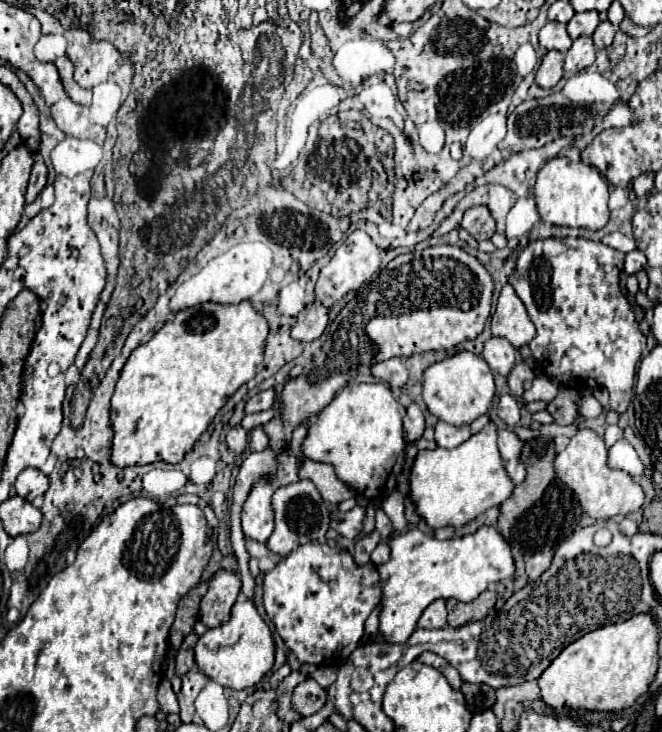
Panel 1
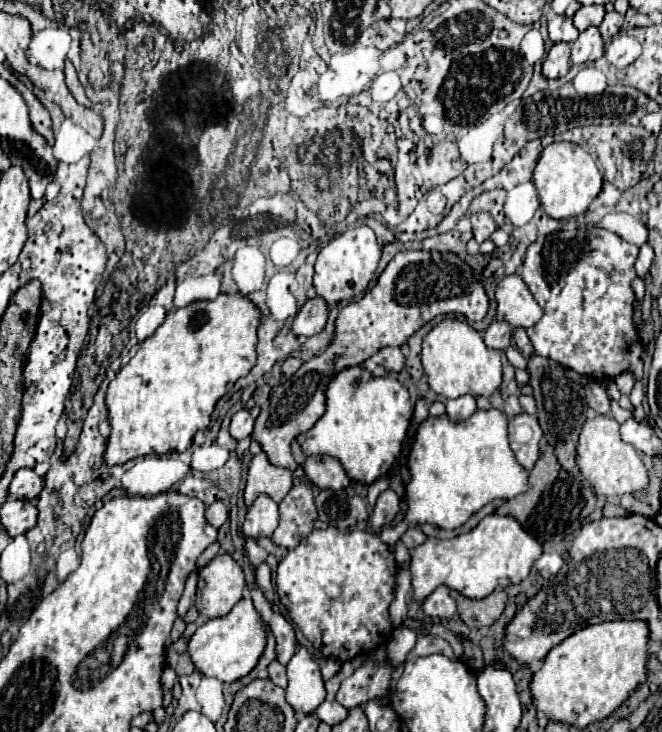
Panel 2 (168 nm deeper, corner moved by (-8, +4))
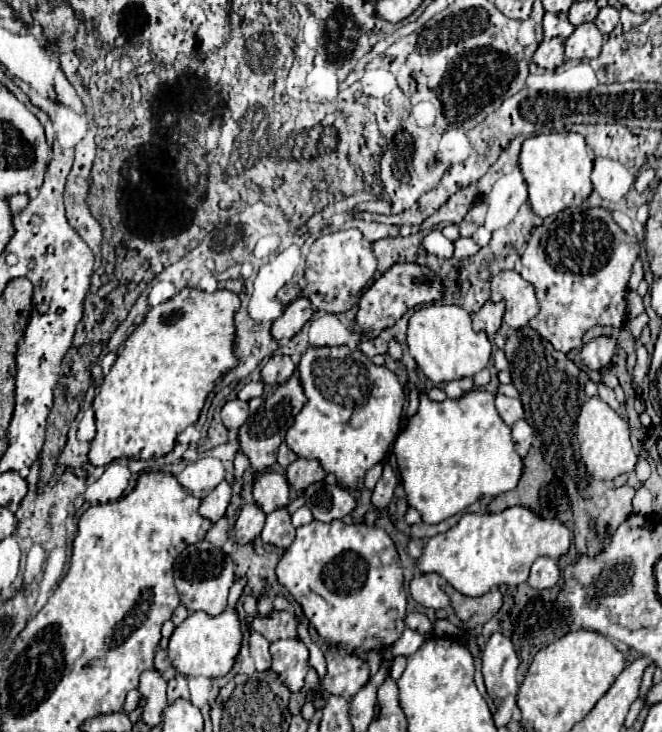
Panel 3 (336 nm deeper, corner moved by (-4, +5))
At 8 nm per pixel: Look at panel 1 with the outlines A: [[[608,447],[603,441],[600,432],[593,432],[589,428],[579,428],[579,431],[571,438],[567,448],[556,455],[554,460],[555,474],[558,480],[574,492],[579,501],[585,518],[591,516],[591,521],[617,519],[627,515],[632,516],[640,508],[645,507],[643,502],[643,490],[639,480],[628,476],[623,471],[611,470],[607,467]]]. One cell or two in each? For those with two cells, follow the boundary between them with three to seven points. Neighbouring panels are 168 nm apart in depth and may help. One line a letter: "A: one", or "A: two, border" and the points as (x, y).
A: one

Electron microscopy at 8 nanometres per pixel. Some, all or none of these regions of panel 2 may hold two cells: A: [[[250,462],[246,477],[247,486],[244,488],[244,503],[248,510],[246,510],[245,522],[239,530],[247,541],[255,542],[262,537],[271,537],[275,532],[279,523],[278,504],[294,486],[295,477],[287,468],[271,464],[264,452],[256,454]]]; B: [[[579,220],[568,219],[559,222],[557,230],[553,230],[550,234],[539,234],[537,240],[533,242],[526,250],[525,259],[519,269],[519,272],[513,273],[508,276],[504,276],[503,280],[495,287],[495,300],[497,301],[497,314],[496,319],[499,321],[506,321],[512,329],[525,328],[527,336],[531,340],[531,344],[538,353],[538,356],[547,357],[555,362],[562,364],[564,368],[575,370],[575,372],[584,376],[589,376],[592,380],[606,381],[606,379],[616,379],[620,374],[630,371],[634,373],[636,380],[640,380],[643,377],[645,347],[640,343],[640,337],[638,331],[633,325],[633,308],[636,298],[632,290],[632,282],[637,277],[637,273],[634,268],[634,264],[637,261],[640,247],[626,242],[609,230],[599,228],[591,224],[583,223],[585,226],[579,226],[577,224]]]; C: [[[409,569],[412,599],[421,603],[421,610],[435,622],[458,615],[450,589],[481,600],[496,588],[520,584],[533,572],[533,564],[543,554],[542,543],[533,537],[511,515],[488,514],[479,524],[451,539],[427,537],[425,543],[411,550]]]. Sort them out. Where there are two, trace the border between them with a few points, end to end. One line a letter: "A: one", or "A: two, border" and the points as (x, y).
A: two, border (277, 505), (267, 495), (262, 494), (249, 507)
B: two, border (519, 272), (530, 294), (542, 310), (542, 315), (538, 320), (526, 329)
C: two, border (449, 589), (444, 584), (437, 585), (421, 602)

